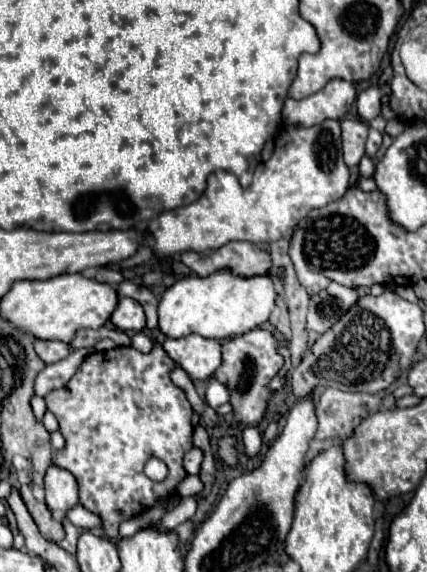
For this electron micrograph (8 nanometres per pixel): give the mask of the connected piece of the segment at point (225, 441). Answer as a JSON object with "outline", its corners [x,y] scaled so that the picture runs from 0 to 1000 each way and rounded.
{"outline":[[[520,764],[515,767],[515,788],[511,788],[515,802],[529,809],[529,813],[553,813],[553,767],[543,764]]]}

